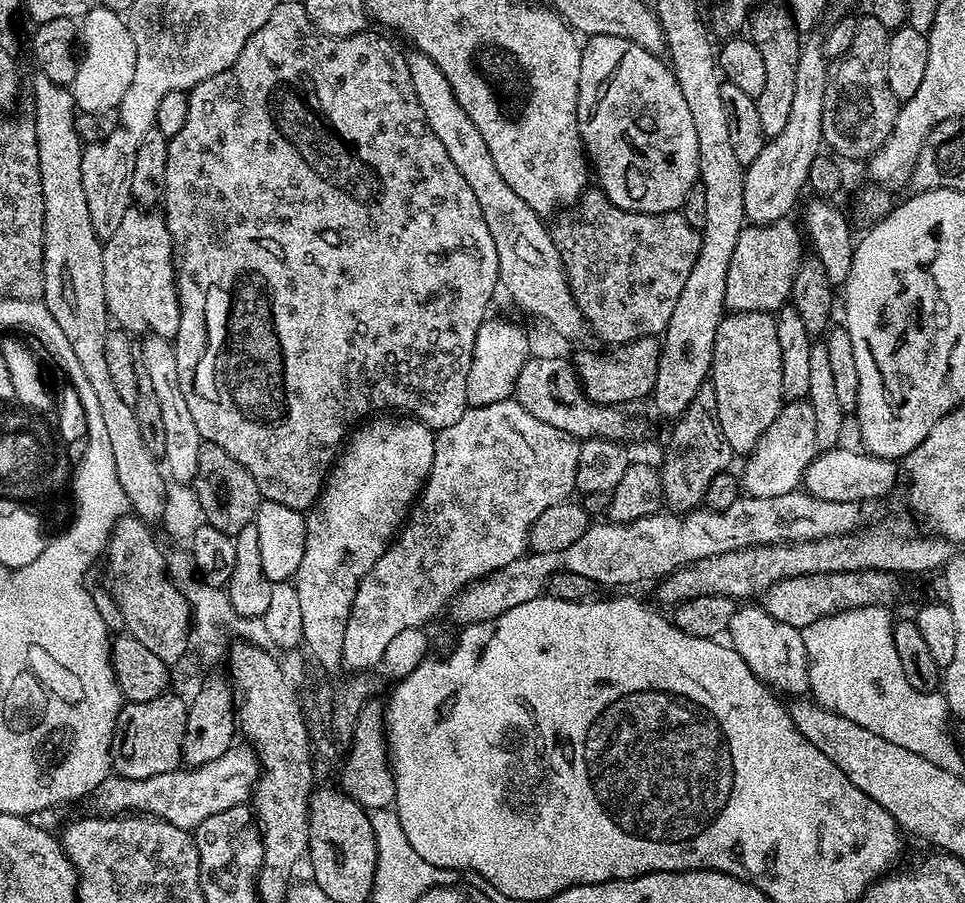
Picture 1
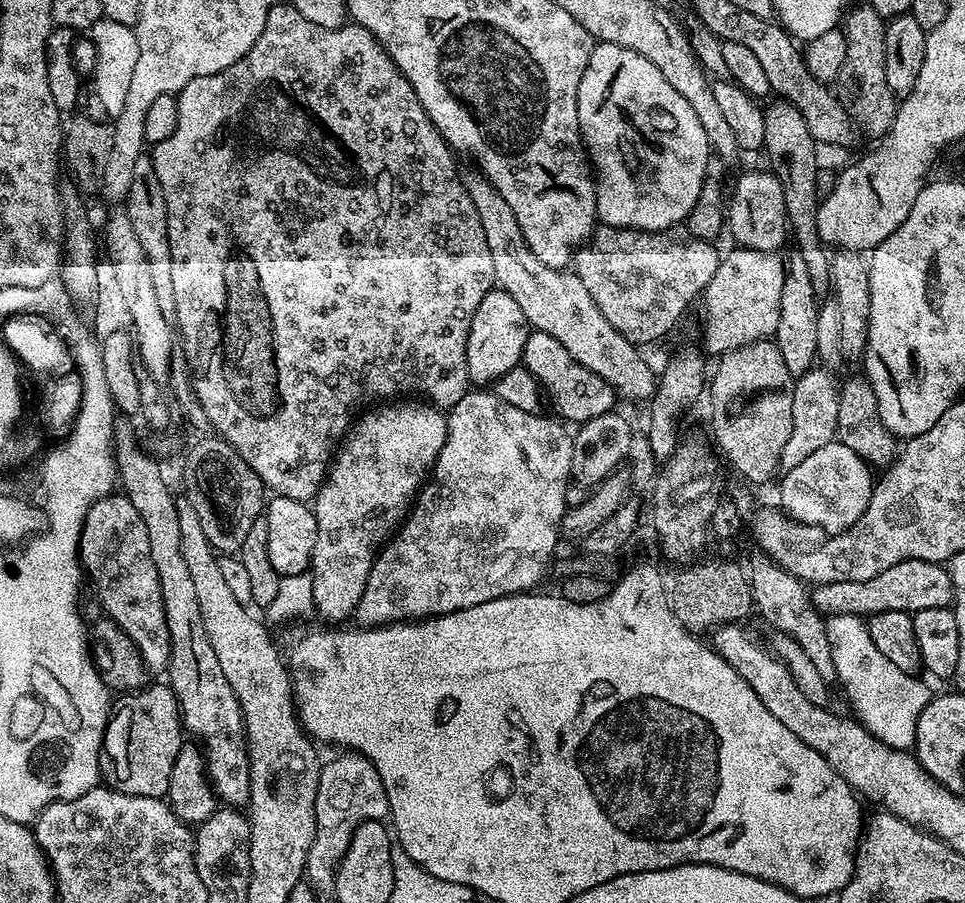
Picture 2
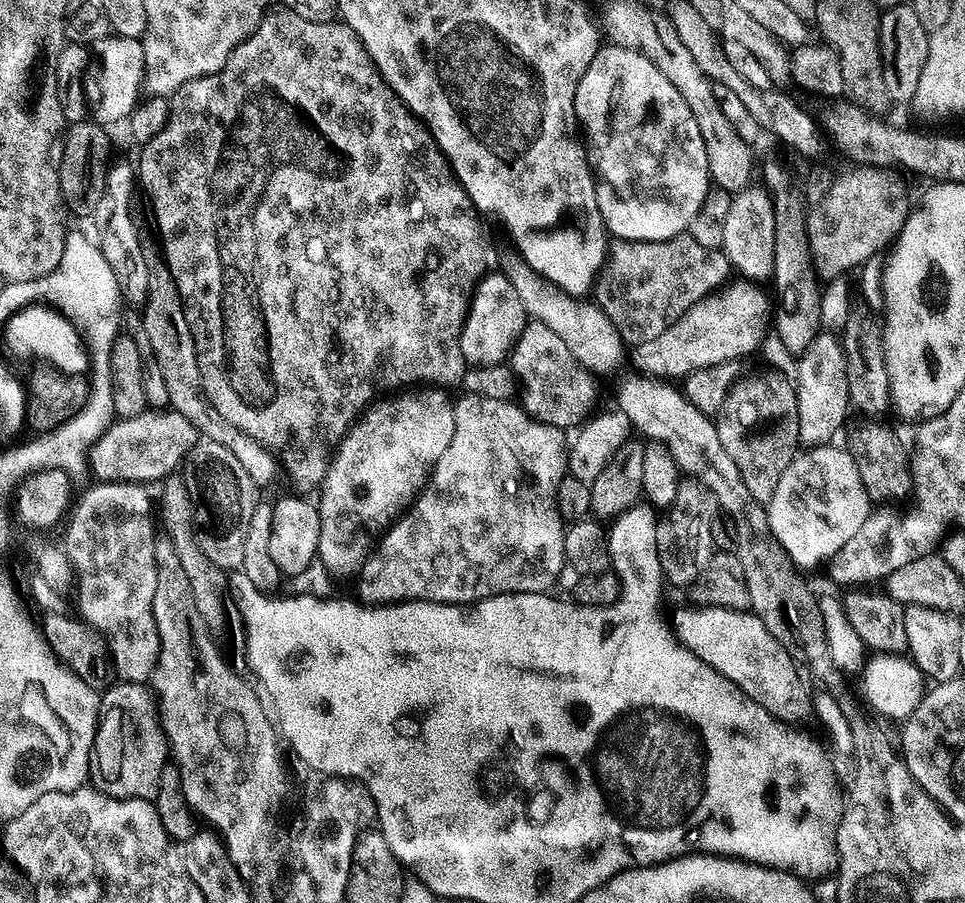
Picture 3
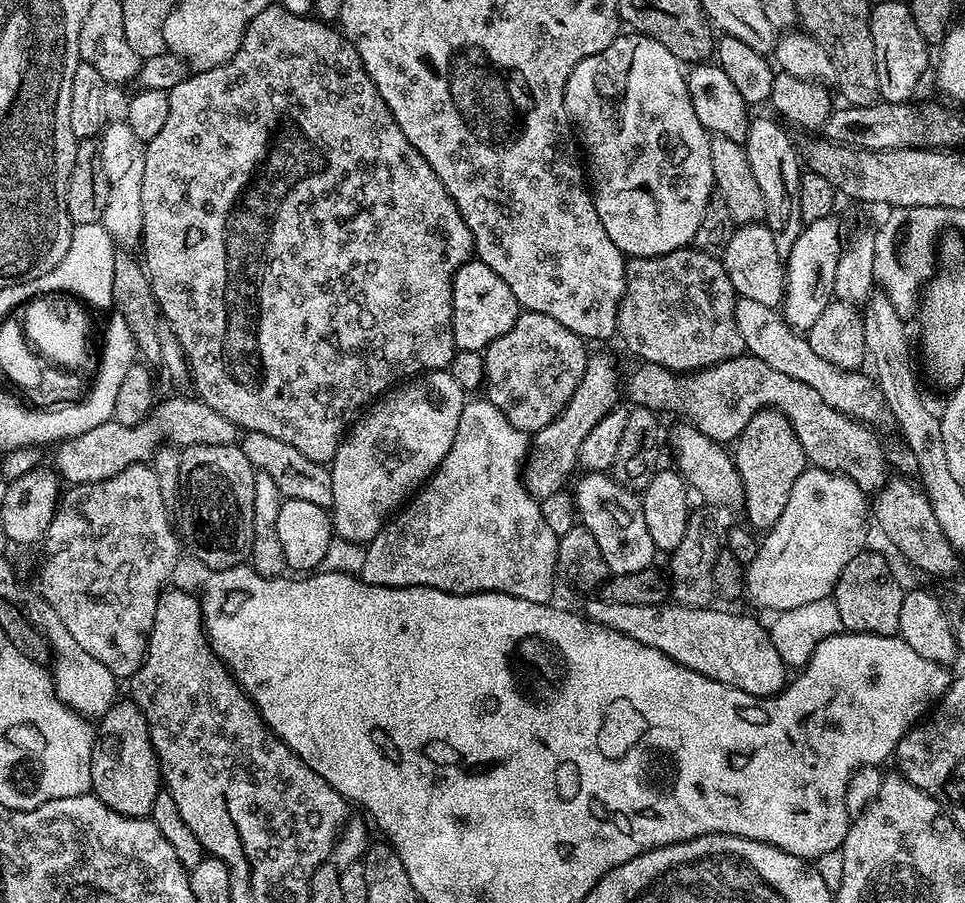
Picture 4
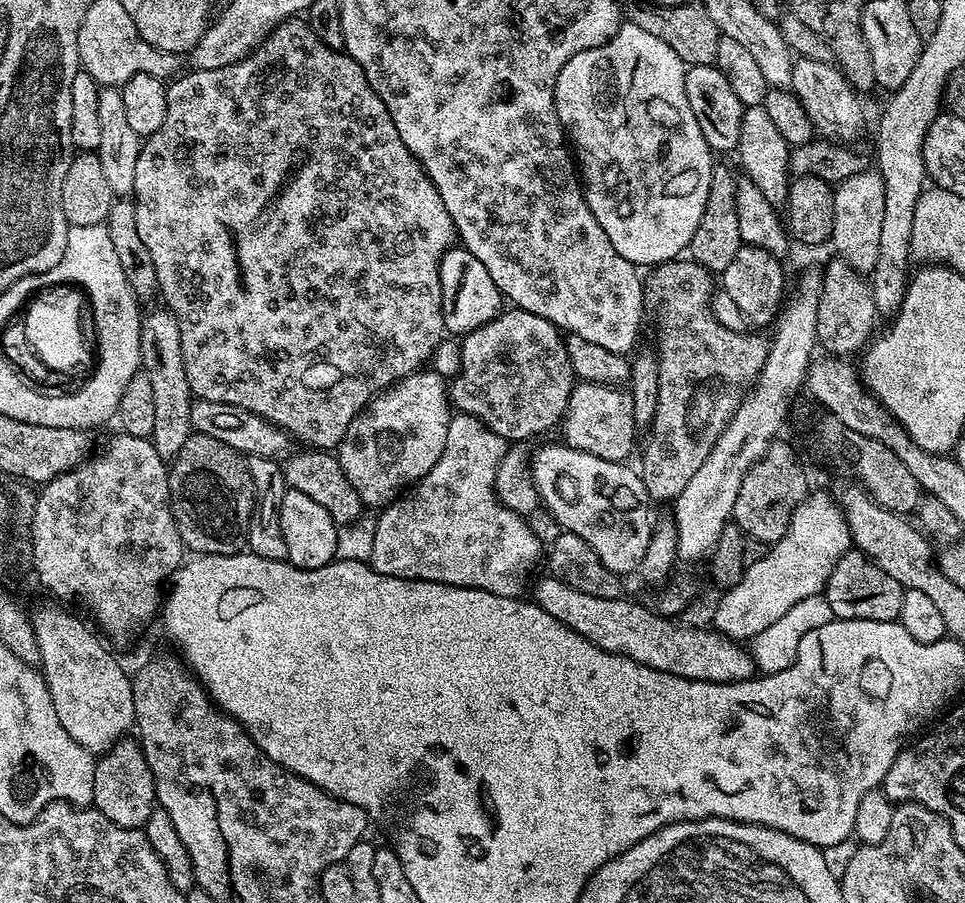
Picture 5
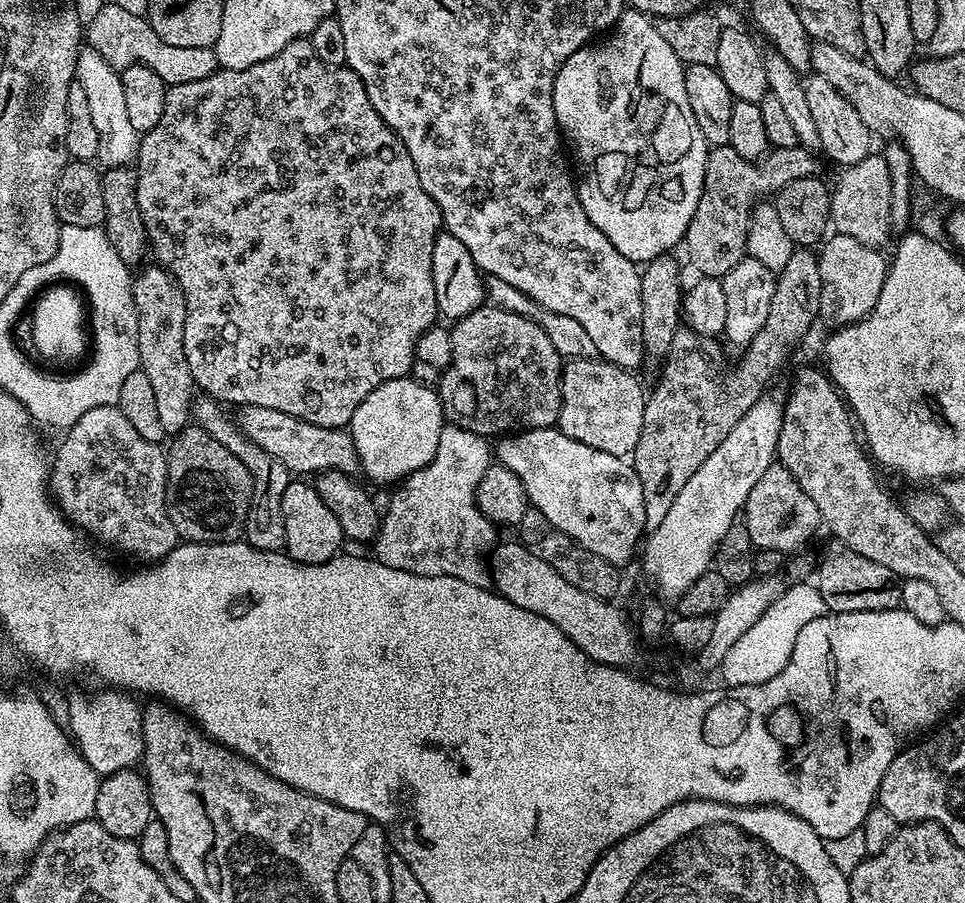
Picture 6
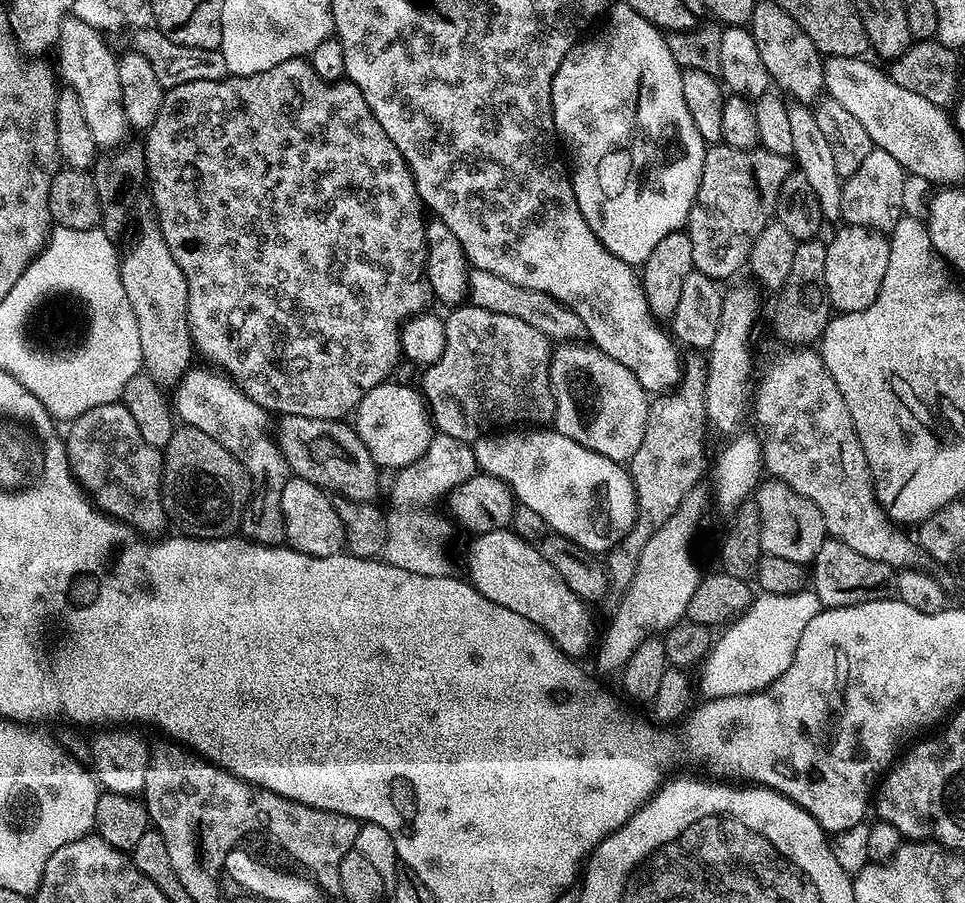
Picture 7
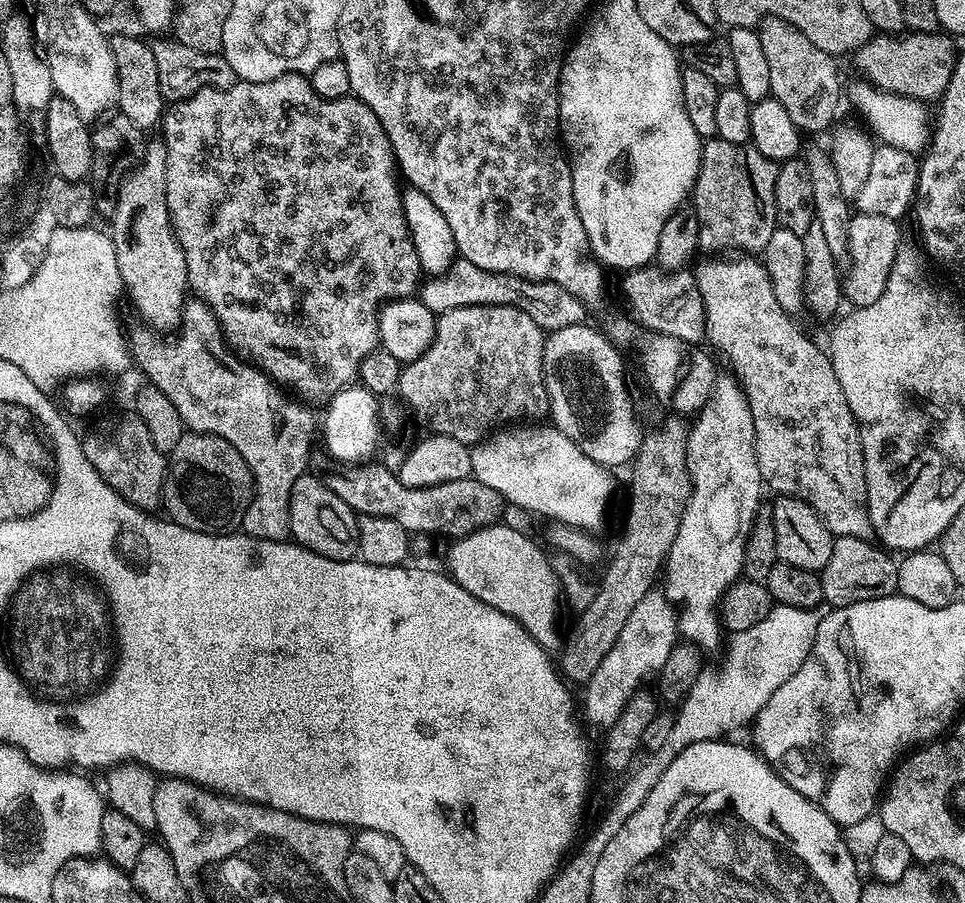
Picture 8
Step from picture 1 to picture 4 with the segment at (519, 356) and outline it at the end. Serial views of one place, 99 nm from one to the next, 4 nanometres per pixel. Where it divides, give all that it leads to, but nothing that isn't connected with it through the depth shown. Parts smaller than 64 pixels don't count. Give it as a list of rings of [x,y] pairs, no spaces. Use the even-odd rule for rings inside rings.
[[[473,258],[462,265],[452,279],[452,333],[457,349],[461,352],[483,353],[484,349],[494,342],[494,338],[502,338],[510,326],[520,317],[521,306],[518,298],[478,258]]]

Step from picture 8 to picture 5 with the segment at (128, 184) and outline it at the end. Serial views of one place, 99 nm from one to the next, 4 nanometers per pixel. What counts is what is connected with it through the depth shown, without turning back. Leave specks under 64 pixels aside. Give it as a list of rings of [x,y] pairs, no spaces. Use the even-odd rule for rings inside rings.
[[[159,307],[153,312],[145,311],[140,321],[140,359],[142,370],[150,374],[154,390],[154,434],[150,439],[162,459],[170,462],[176,457],[178,450],[182,450],[186,438],[193,434],[190,410],[194,397],[182,358],[180,323],[167,307]]]

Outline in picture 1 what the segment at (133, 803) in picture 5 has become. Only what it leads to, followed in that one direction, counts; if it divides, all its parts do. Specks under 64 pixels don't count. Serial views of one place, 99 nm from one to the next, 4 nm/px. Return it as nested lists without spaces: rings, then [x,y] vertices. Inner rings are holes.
[[[165,694],[150,702],[125,703],[116,719],[116,732],[112,735],[112,767],[115,775],[141,780],[181,767],[182,734],[186,734],[188,705],[179,694]]]

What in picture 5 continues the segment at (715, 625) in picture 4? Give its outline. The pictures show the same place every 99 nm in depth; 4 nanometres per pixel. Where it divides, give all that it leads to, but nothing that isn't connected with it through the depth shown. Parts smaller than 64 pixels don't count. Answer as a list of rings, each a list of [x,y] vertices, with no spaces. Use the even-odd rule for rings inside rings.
[[[544,574],[536,584],[534,602],[546,614],[558,618],[570,630],[582,634],[602,651],[629,656],[636,664],[645,664],[666,674],[687,680],[709,680],[715,684],[733,684],[751,680],[754,661],[751,651],[722,633],[707,628],[688,628],[672,618],[657,616],[651,607],[643,608],[629,598],[611,600],[582,594],[556,576]]]

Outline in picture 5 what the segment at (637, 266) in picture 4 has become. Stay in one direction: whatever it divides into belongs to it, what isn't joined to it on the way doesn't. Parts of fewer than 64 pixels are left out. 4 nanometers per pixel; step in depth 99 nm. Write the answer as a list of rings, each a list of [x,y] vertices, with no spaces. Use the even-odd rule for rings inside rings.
[[[677,258],[675,260],[667,260],[664,264],[655,265],[651,269],[649,276],[643,277],[644,286],[644,303],[656,307],[656,320],[660,323],[660,352],[658,351],[658,359],[660,361],[660,377],[658,378],[658,410],[654,410],[654,418],[652,419],[652,427],[647,429],[645,438],[642,440],[642,448],[644,444],[644,457],[638,463],[638,471],[640,478],[644,482],[644,488],[648,491],[649,501],[668,500],[674,502],[678,498],[678,494],[682,494],[682,490],[686,490],[690,478],[694,478],[694,474],[702,466],[702,462],[706,462],[706,458],[710,458],[710,450],[714,450],[714,446],[718,442],[718,438],[726,430],[726,426],[734,418],[734,414],[740,408],[746,393],[755,385],[756,380],[760,377],[760,371],[764,368],[764,363],[768,357],[770,347],[767,339],[756,341],[754,337],[748,336],[747,331],[735,332],[734,330],[726,330],[726,326],[722,326],[714,318],[712,313],[712,293],[714,291],[713,273],[705,270],[702,265],[691,258]],[[685,259],[685,260],[684,260]],[[728,392],[728,400],[720,400]]]

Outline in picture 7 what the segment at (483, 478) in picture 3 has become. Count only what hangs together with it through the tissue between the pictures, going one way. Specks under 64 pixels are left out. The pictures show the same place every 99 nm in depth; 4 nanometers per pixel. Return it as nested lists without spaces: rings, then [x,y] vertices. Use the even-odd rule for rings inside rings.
[[[443,434],[433,435],[430,446],[426,446],[426,454],[395,473],[396,481],[392,484],[392,492],[396,495],[396,509],[387,513],[388,542],[383,559],[396,568],[410,570],[410,574],[453,575],[448,544],[439,540],[440,532],[432,528],[432,516],[424,508],[430,507],[435,500],[443,501],[449,492],[471,476],[477,475],[477,472],[476,454],[471,443]]]

